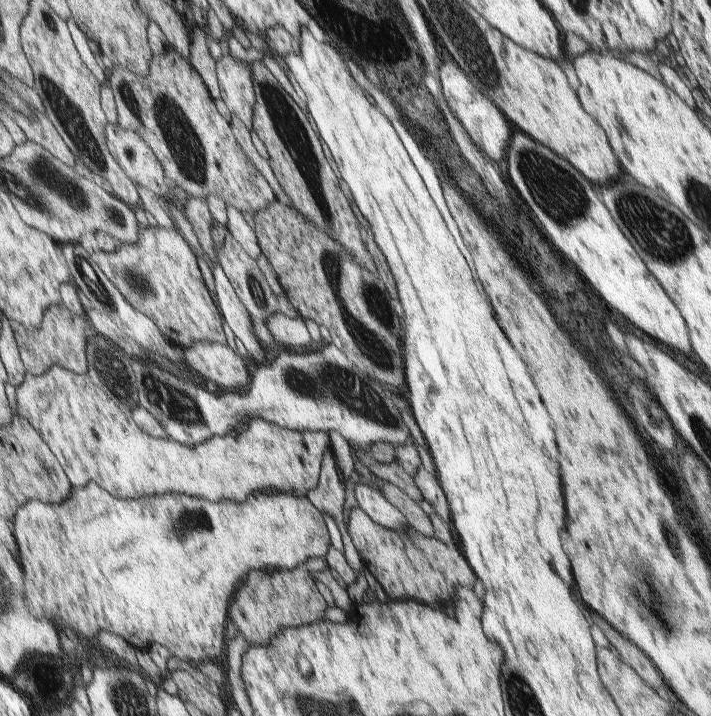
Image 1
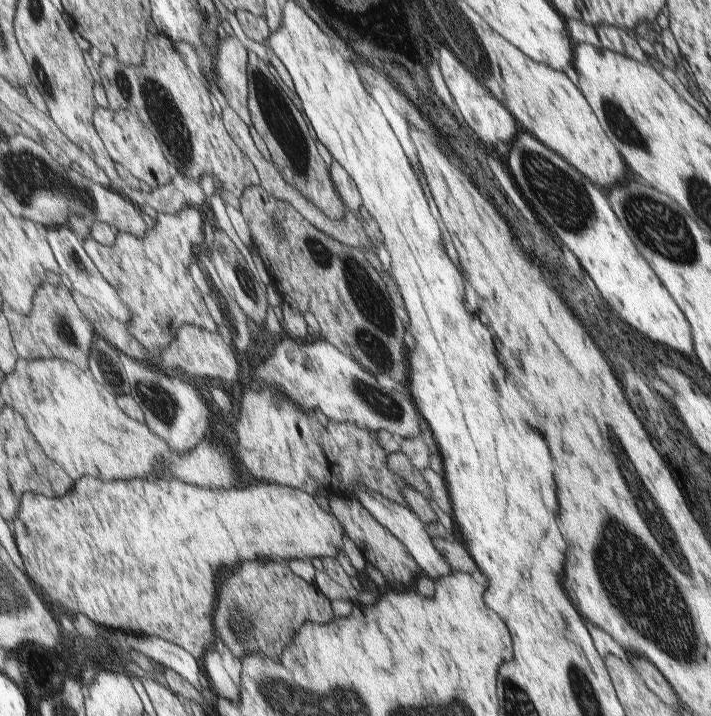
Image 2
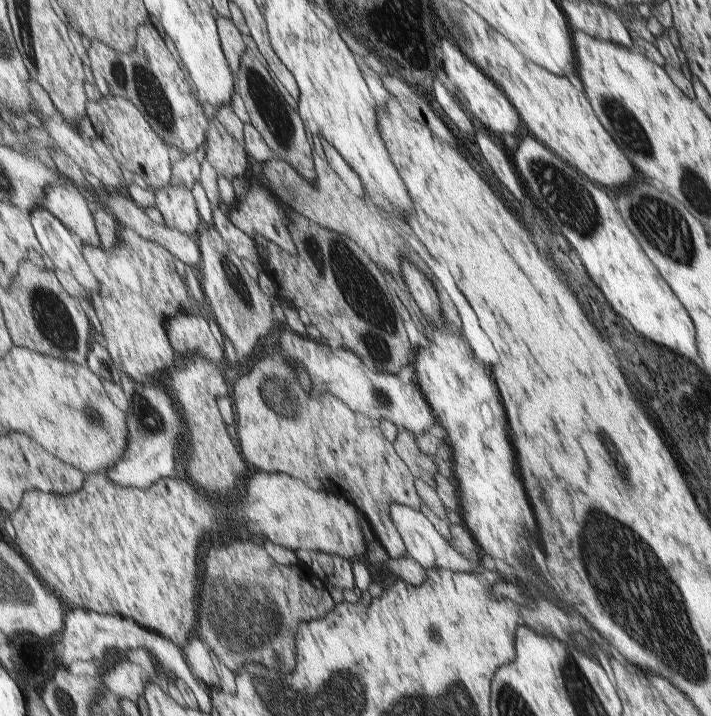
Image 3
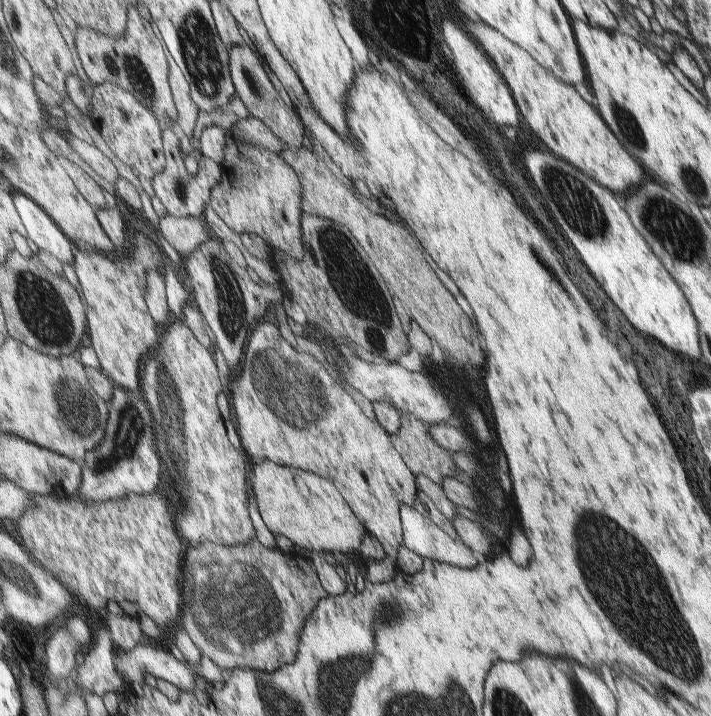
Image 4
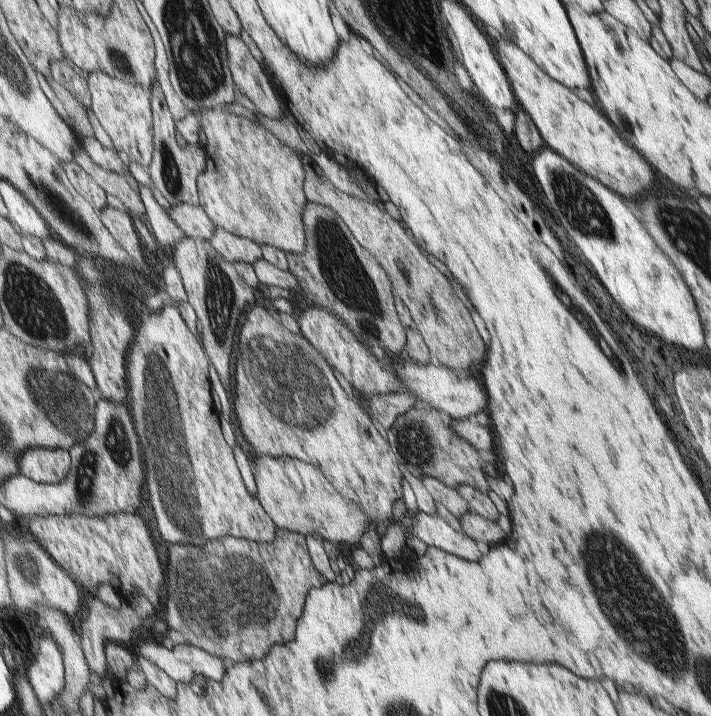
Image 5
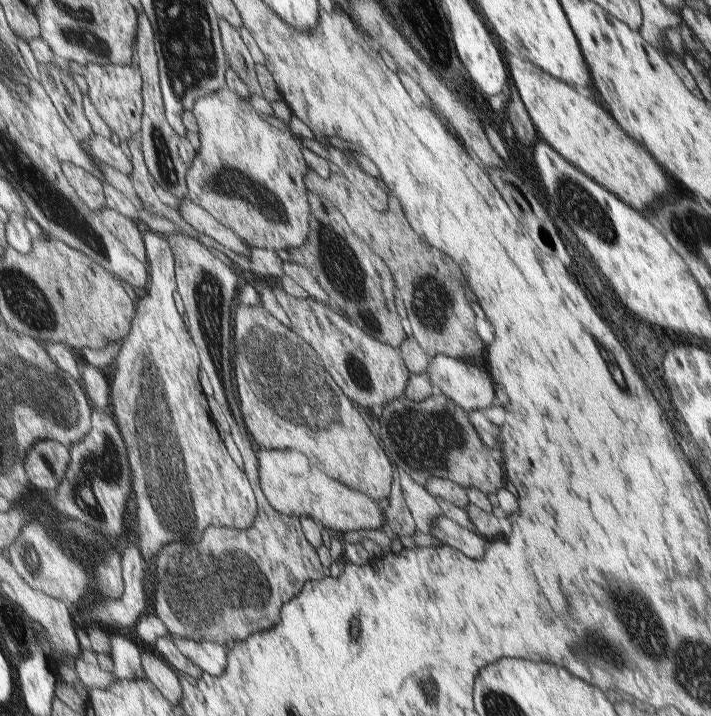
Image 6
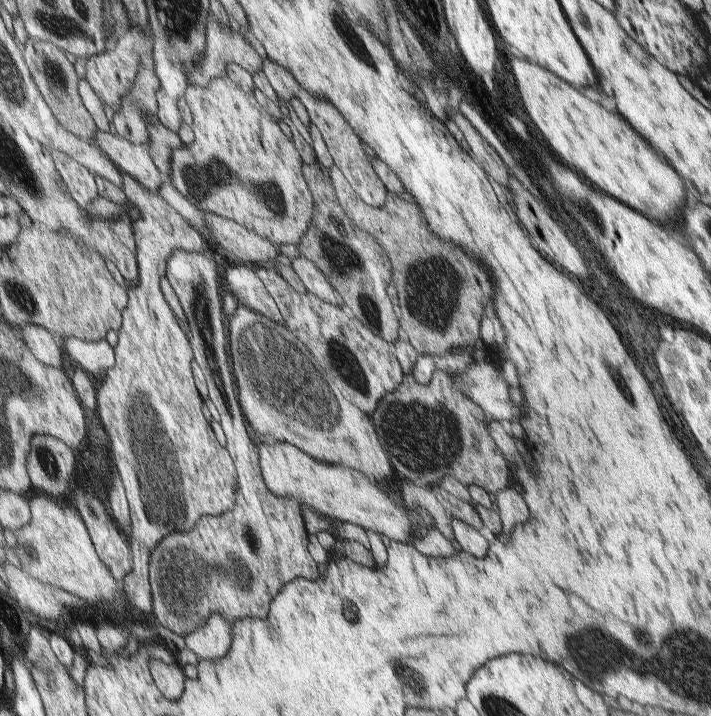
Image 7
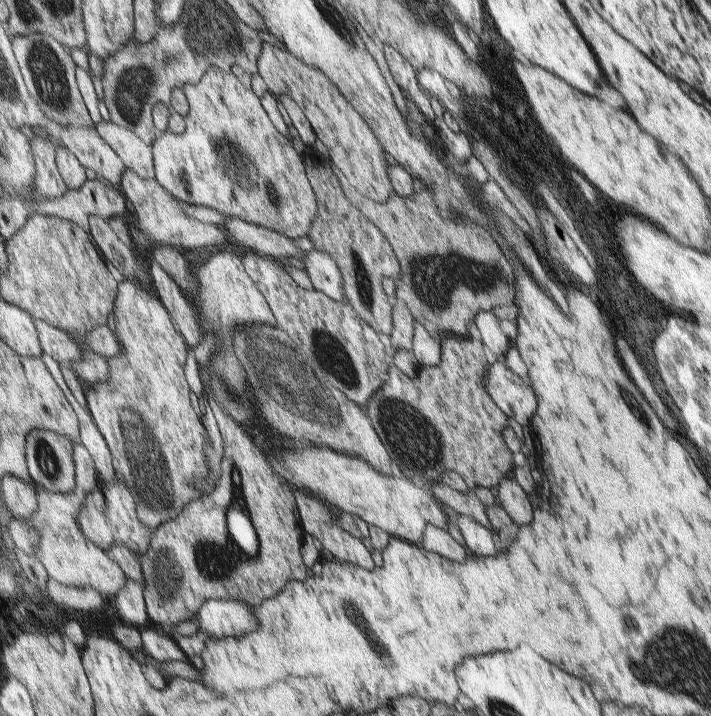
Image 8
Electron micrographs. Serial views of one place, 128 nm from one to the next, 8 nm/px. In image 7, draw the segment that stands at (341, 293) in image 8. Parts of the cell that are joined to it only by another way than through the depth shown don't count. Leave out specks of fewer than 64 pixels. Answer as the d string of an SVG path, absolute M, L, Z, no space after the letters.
M301 255L292 260L292 266L294 272L298 274L300 280L304 283L308 293L314 294L314 296L318 296L324 302L334 304L334 306L341 307L343 305L340 294L330 284L327 274L320 272L320 266L316 266L306 256Z

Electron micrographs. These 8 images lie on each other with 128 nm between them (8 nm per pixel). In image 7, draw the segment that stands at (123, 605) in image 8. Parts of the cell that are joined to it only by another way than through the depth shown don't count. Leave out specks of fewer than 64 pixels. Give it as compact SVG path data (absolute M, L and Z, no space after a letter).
M122 171L122 178L124 178L124 192L128 194L130 202L132 202L139 209L141 214L139 219L133 221L134 232L136 234L138 244L137 255L141 276L138 284L129 284L128 286L130 304L128 304L128 308L124 310L124 325L118 332L119 343L115 347L118 359L117 366L108 372L106 378L103 379L104 382L102 386L98 389L98 411L96 412L95 417L103 422L104 428L106 428L106 430L108 430L108 434L110 434L111 456L114 458L115 464L118 466L122 480L124 480L129 502L131 504L133 533L130 536L130 542L131 548L136 555L136 568L134 569L134 572L129 573L123 579L125 594L128 597L129 603L132 604L136 610L141 611L142 613L150 614L154 613L155 608L150 576L150 564L154 550L158 548L158 544L160 544L166 536L169 536L174 532L192 532L192 530L196 528L196 524L200 522L200 518L202 518L202 516L206 516L206 514L218 516L218 514L224 514L224 512L232 510L232 506L234 506L234 502L236 502L236 500L234 500L234 492L236 492L237 478L233 458L228 450L228 447L226 446L226 443L220 442L220 436L216 436L216 432L214 432L216 428L212 428L210 420L208 420L208 418L206 418L206 414L204 414L204 400L202 400L202 396L200 396L200 390L198 390L198 384L196 384L196 378L194 378L194 370L192 370L194 360L196 360L194 346L192 346L193 342L188 340L188 334L184 332L185 328L180 326L179 316L176 312L174 312L173 307L170 306L170 302L166 298L165 290L162 290L162 276L168 273L168 258L170 256L174 256L174 252L176 250L186 250L186 252L198 253L206 249L204 240L198 232L200 228L198 226L194 226L188 218L184 218L180 212L177 212L176 208L174 208L174 206L172 206L172 204L170 204L170 202L168 202L162 194L160 194L160 190L151 190L150 186L146 186L144 182L138 181L134 178L134 176L131 176L124 171Z

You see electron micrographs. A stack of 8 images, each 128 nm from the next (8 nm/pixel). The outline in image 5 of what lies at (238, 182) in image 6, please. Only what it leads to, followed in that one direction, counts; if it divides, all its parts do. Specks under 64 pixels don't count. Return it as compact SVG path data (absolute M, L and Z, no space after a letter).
M225 108L203 110L200 114L208 135L209 167L198 178L201 205L218 227L246 237L259 246L269 244L285 253L306 250L302 226L304 164L296 152L261 124L227 112Z

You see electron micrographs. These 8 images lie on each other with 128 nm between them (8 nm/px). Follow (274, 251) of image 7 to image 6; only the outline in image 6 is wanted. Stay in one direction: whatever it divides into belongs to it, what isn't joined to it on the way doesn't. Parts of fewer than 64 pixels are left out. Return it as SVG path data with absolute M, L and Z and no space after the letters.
M192 198L184 199L180 213L200 234L204 234L213 243L220 243L237 255L250 256L251 248L246 247L246 242L202 204Z

